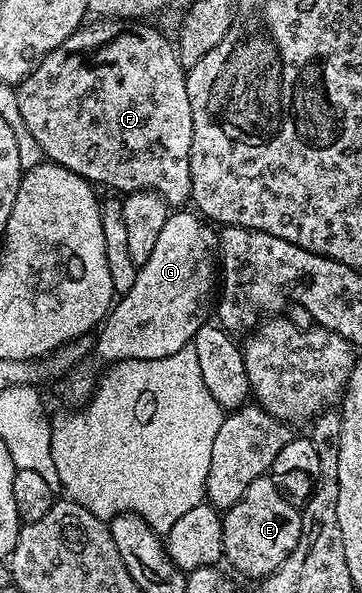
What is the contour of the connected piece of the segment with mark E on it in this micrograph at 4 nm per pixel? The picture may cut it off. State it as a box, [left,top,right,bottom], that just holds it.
[221,475,301,577]

